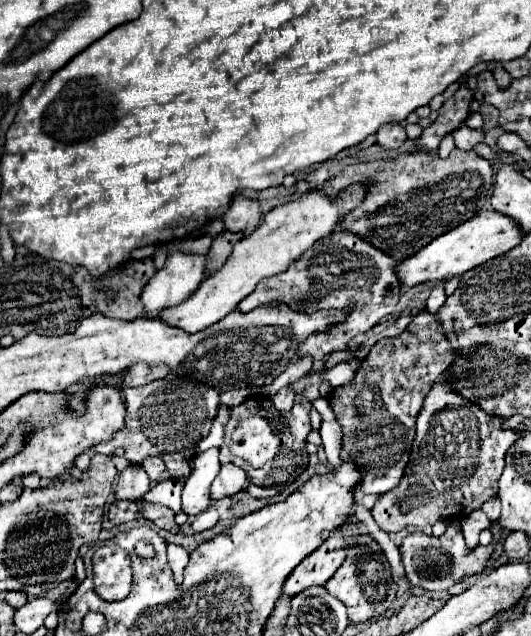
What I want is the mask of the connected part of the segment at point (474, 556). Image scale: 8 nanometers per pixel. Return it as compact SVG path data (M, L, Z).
M454 520L440 538L426 536L422 532L408 534L400 544L400 554L402 554L402 564L404 564L404 570L406 570L406 578L418 588L424 588L424 590L430 590L430 592L444 592L452 584L460 582L464 576L482 574L484 568L486 568L486 562L490 560L490 556L492 556L496 544L500 542L500 538L502 538L502 530L500 530L500 526L494 526L494 538L488 546L478 546L476 550L468 550L458 520Z

